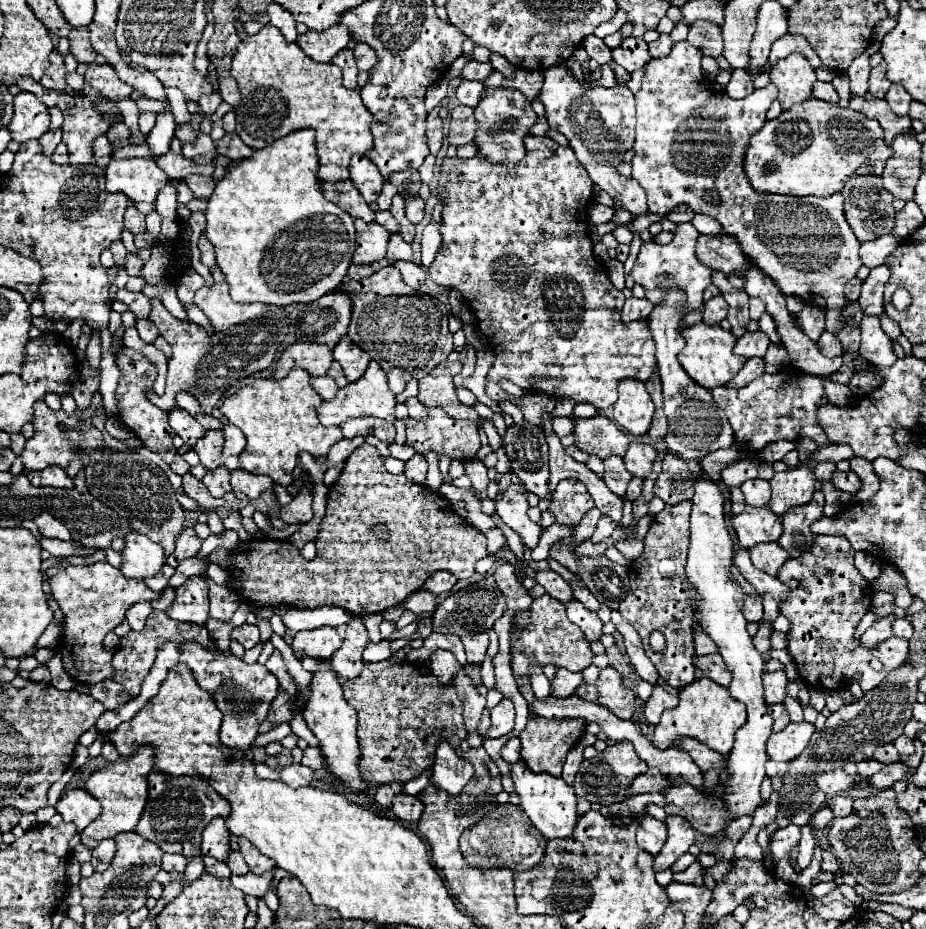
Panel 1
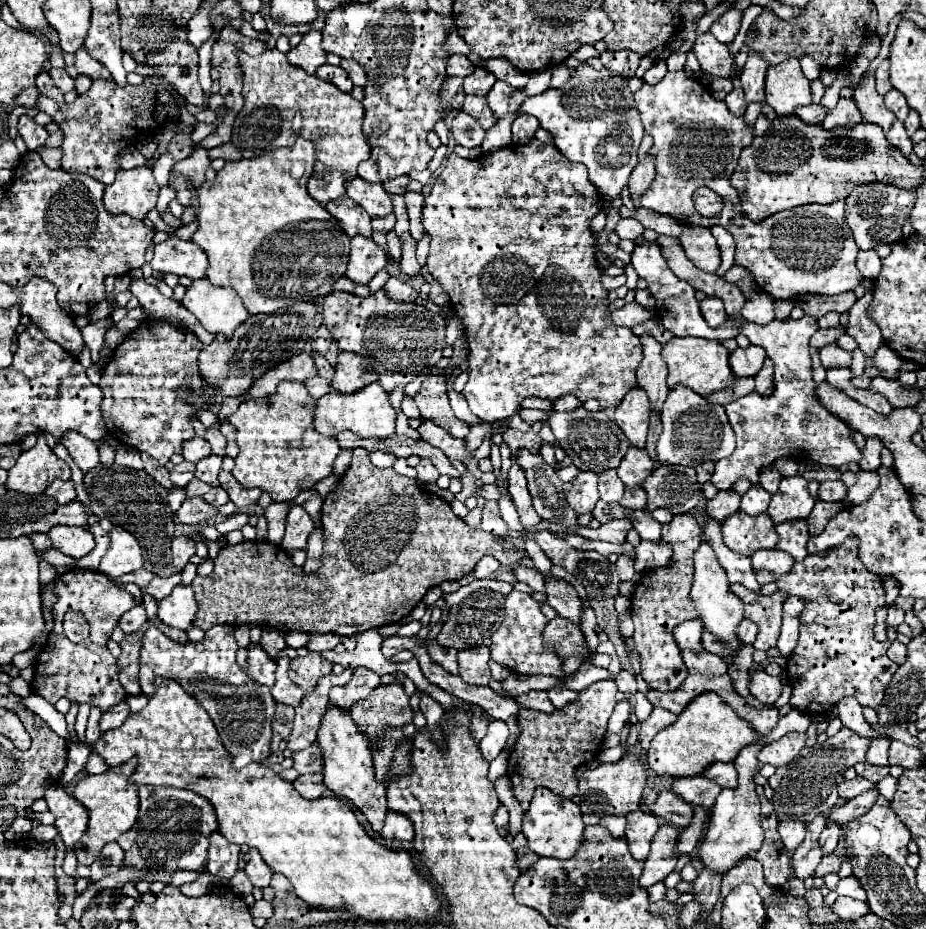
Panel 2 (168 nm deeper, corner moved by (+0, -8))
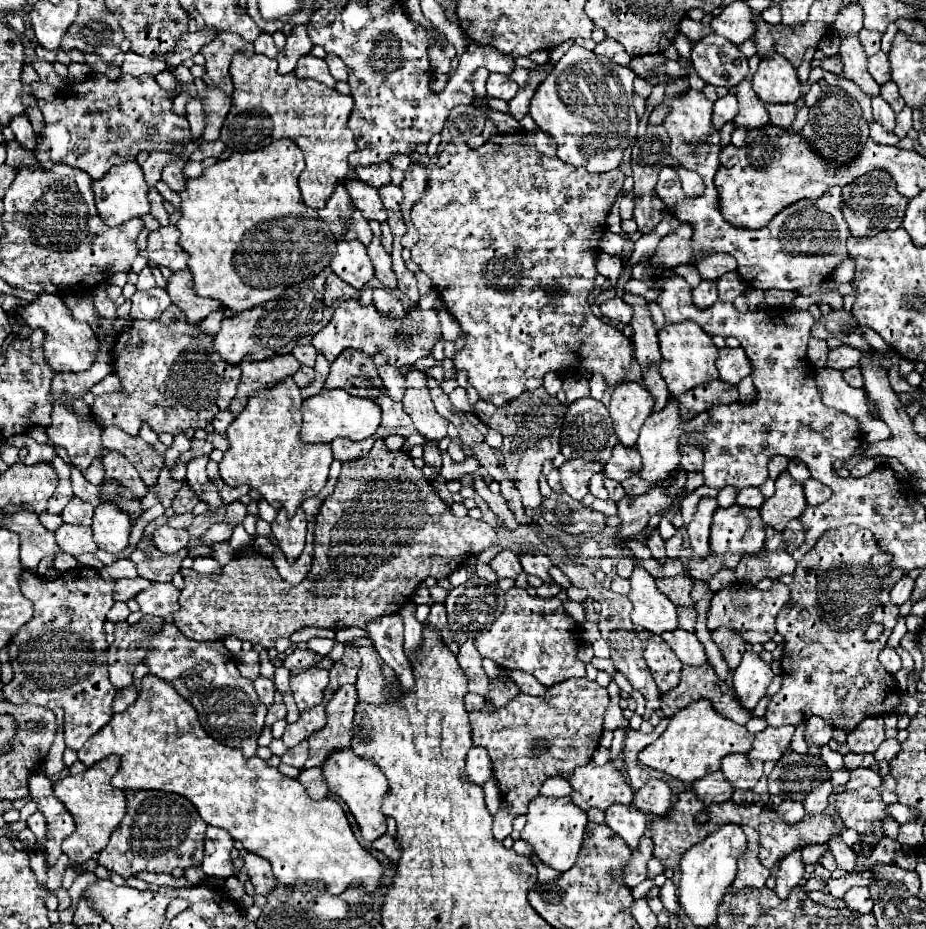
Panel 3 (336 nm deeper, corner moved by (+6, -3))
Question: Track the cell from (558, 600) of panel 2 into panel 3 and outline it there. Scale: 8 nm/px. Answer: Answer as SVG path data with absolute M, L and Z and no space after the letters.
M527 552L527 554L521 554L519 556L521 560L521 566L527 574L531 576L539 576L543 582L549 582L551 576L549 576L549 568L553 566L551 564L551 558L541 554L541 552Z

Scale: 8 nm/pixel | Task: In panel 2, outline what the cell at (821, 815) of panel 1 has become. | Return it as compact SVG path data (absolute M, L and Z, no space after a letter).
M817 815L811 823L807 823L807 835L791 855L791 869L795 877L799 879L813 877L819 861L823 859L823 853L819 849L819 835L825 829L825 823L827 823L825 815Z

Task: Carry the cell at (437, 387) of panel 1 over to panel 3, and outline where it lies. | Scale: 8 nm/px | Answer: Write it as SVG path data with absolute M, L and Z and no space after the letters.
M415 370L415 372L409 372L405 380L407 380L407 392L403 396L403 408L413 418L413 424L419 430L419 434L425 436L427 440L445 438L449 420L435 410L429 396L427 376Z

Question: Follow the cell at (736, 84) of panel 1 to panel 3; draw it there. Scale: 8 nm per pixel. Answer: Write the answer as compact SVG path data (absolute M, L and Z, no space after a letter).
M729 92L727 96L723 96L723 98L719 98L715 102L715 108L713 108L713 124L717 128L721 128L725 122L733 120L735 116L737 116L737 98L735 98L735 94Z

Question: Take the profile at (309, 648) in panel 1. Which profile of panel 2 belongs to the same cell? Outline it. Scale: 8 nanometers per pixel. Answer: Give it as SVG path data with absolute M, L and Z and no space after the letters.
M309 653L305 657L295 657L291 659L291 681L295 685L299 685L305 693L311 693L317 685L317 681L323 677L323 675L329 675L331 673L331 663L325 661L319 653Z

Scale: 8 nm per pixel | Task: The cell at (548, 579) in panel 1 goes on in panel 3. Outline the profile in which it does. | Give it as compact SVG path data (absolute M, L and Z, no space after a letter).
M509 550L499 552L499 554L491 560L489 566L495 570L495 574L497 574L499 578L517 578L517 576L523 572L519 558L517 558L513 552L509 552Z

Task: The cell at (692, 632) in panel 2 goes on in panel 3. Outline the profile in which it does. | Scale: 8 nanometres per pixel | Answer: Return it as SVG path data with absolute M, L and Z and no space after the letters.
M635 566L631 574L629 600L633 604L631 622L637 630L663 634L679 626L677 608L665 594L657 590L655 578L641 566Z

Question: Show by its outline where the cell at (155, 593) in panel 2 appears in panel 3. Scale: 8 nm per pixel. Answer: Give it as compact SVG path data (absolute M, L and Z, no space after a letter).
M135 578L135 580L121 580L121 582L117 582L117 588L115 588L115 600L123 600L123 602L127 602L129 598L135 598L141 590L145 590L145 588L149 588L151 584L149 584L149 580L145 580L145 578Z

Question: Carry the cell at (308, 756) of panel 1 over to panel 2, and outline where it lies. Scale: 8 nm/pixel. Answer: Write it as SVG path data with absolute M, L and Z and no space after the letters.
M313 743L307 749L293 753L293 767L299 771L299 775L307 773L321 773L323 769L323 757L319 751L319 745Z

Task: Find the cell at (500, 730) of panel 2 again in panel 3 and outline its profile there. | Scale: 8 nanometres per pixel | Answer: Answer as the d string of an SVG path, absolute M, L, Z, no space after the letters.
M471 746L469 754L467 754L467 766L465 766L465 774L471 782L475 784L483 784L489 776L491 776L491 762L489 762L489 752L483 750L481 746Z

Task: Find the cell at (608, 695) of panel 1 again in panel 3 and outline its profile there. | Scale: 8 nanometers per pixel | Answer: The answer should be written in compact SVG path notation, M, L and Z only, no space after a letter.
M569 678L553 688L547 690L545 696L529 696L519 694L515 696L505 708L495 708L491 714L491 706L485 704L481 712L471 712L471 728L473 728L473 744L485 746L491 756L493 776L499 784L499 790L505 798L505 802L511 806L509 810L499 810L493 818L493 836L497 840L503 840L511 834L511 822L517 814L527 814L527 804L531 798L535 798L547 778L563 776L567 778L577 766L585 766L593 752L599 746L599 738L603 732L603 716L609 706L611 698L607 694L607 688L599 686L595 680L589 678Z

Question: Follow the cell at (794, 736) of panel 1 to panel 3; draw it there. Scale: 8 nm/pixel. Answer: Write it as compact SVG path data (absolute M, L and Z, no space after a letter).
M767 726L763 732L755 734L753 750L747 754L747 758L753 758L753 760L777 758L779 760L783 756L783 752L789 748L793 732L795 732L793 726L779 726L779 728Z

